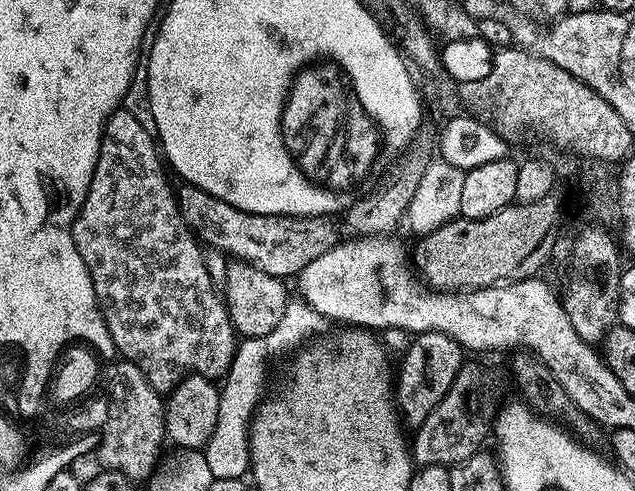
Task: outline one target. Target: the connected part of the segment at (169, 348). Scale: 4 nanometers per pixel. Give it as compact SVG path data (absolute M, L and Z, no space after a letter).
M116 111L106 122L100 157L84 205L72 224L72 237L86 270L90 270L96 302L117 353L142 370L155 392L168 394L188 376L204 376L213 382L227 376L238 347L238 333L228 317L223 295L202 262L201 241L182 218L153 133L140 125L134 113L124 111Z

